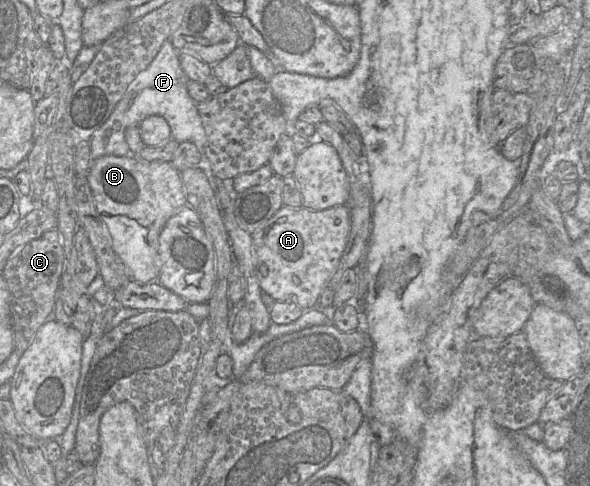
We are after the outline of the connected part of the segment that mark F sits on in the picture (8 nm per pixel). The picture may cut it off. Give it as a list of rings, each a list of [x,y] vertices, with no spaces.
[[[167,39],[149,66],[129,84],[110,117],[93,133],[89,140],[92,161],[106,155],[131,155],[125,140],[126,128],[139,126],[141,121],[148,116],[159,115],[168,122],[171,128],[171,136],[175,141],[178,143],[188,141],[195,144],[202,154],[197,167],[202,169],[206,176],[212,177],[210,162],[205,155],[205,129],[197,109],[197,103],[188,94],[187,83],[189,79],[181,69],[179,53],[180,51],[174,47],[171,40]]]

